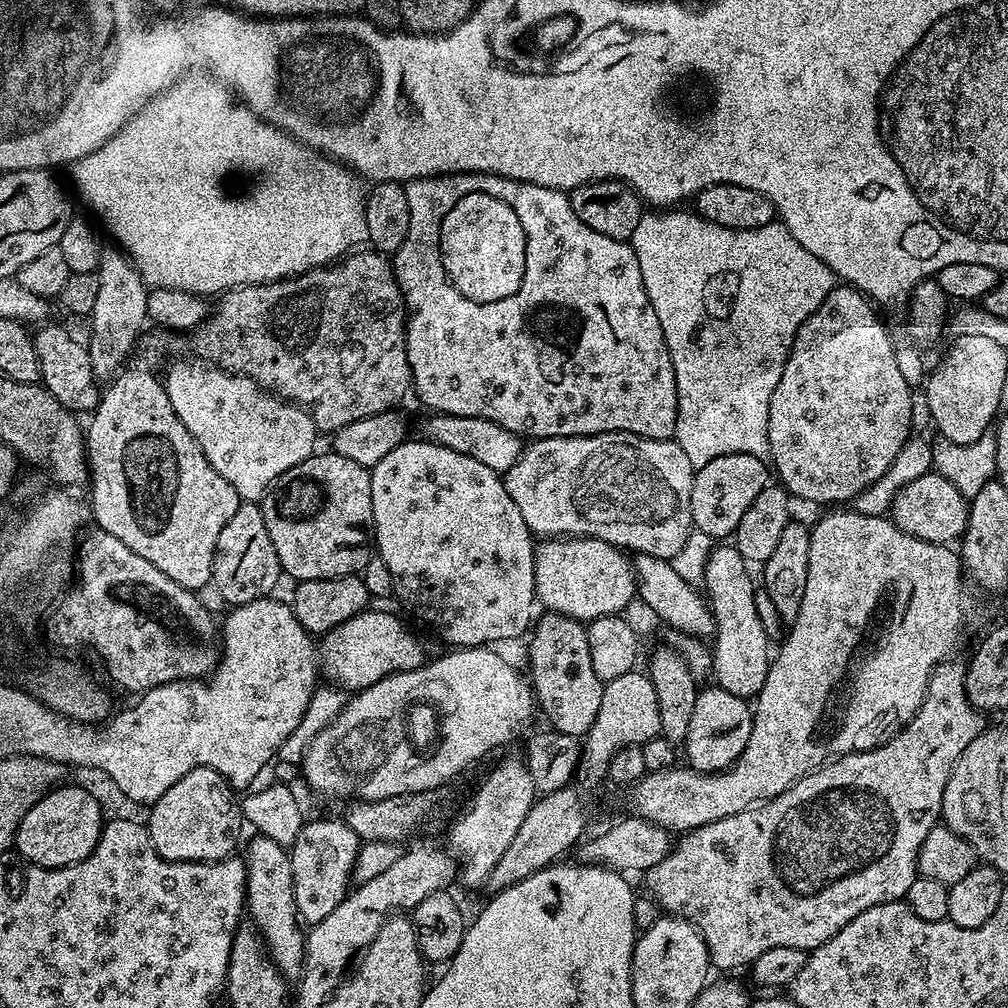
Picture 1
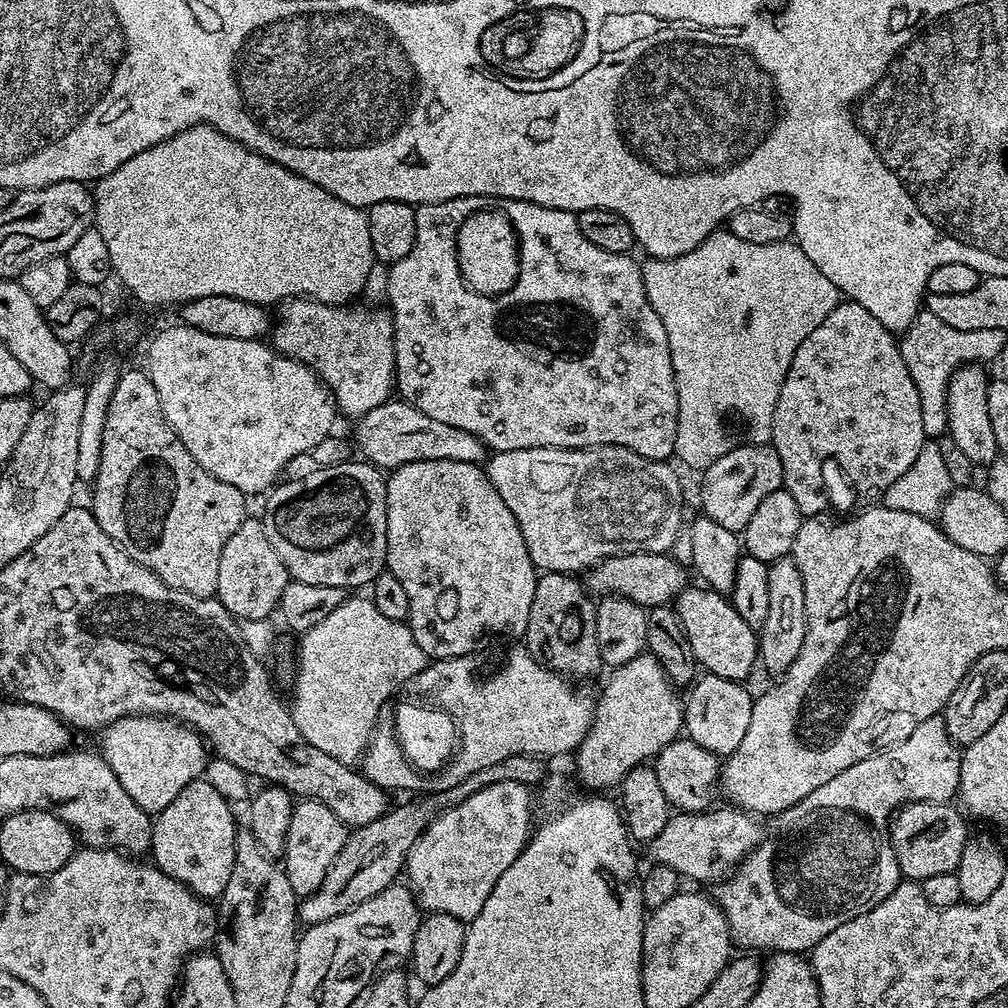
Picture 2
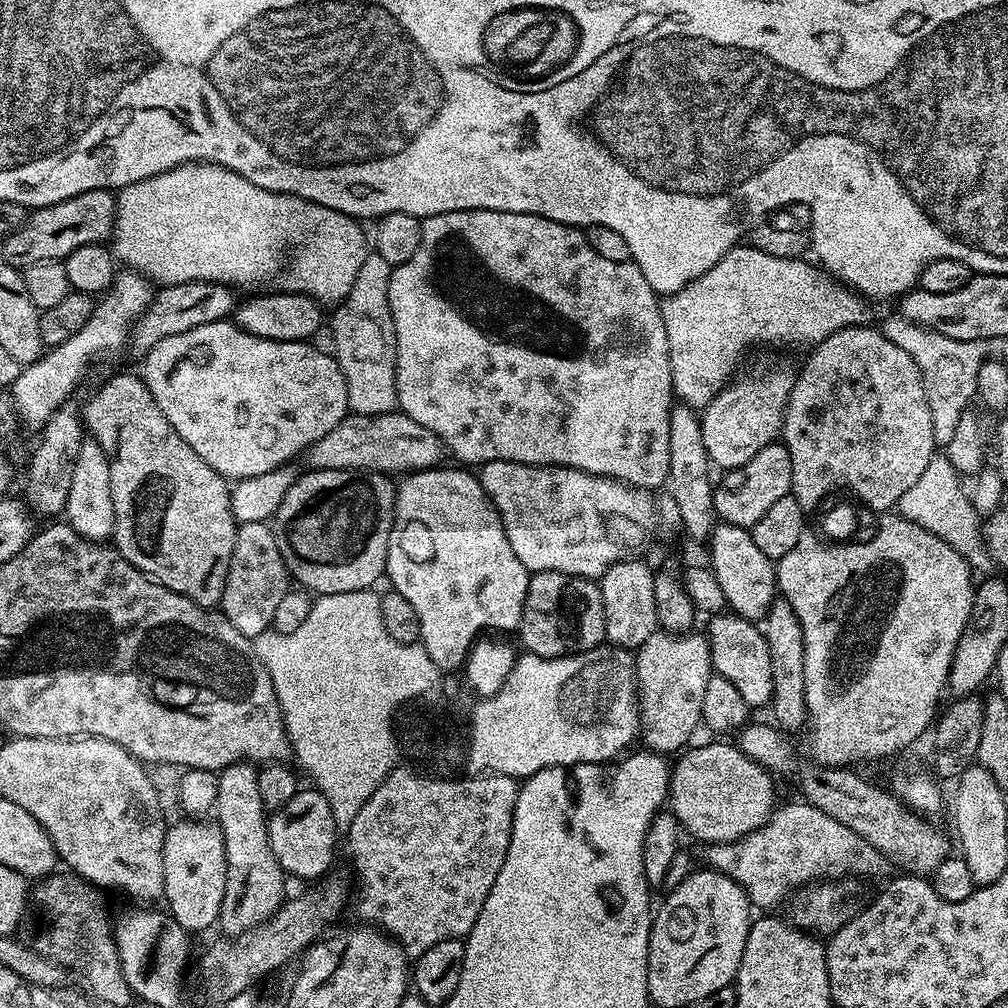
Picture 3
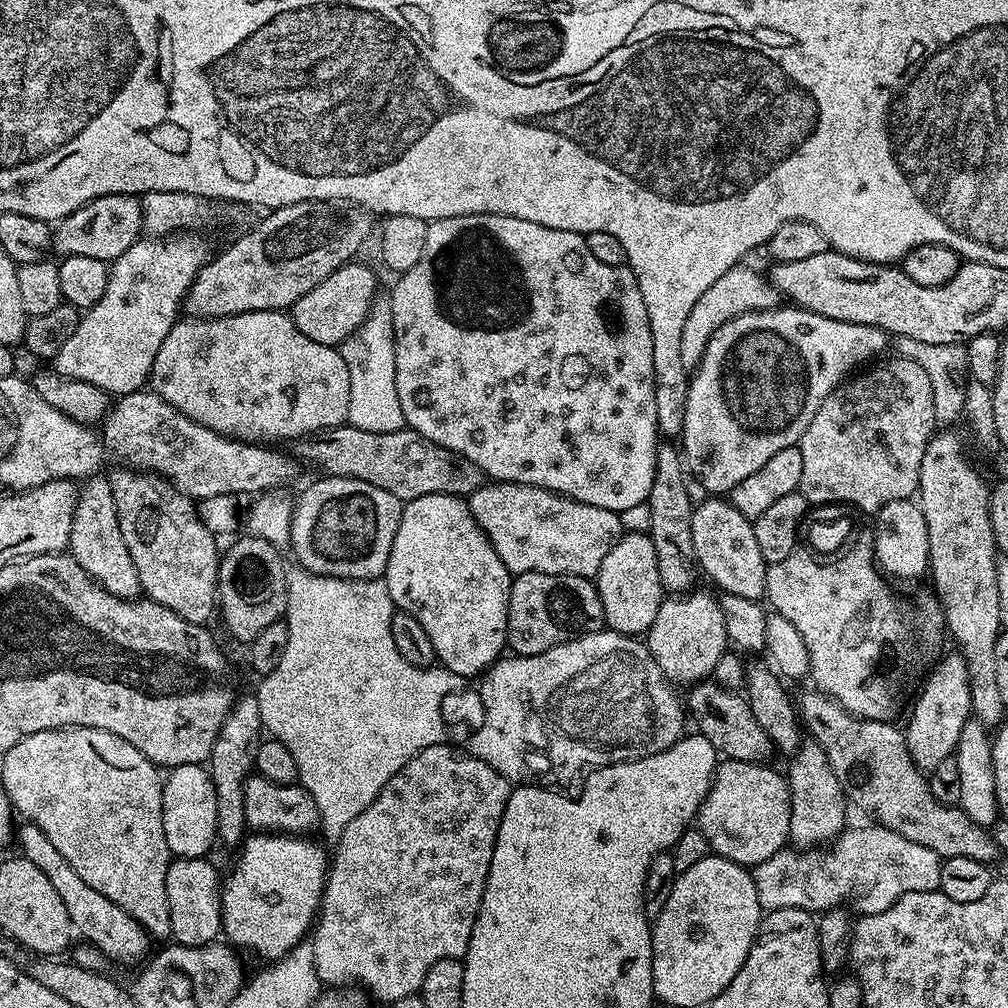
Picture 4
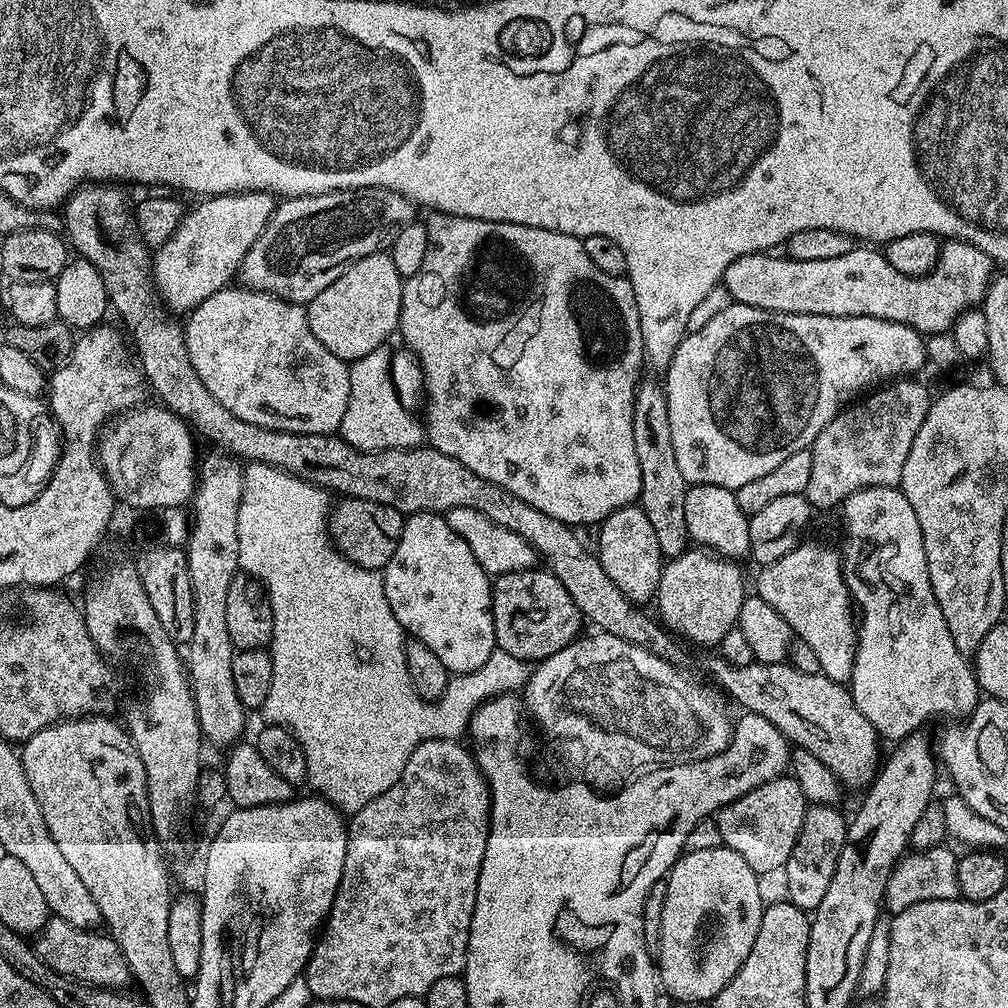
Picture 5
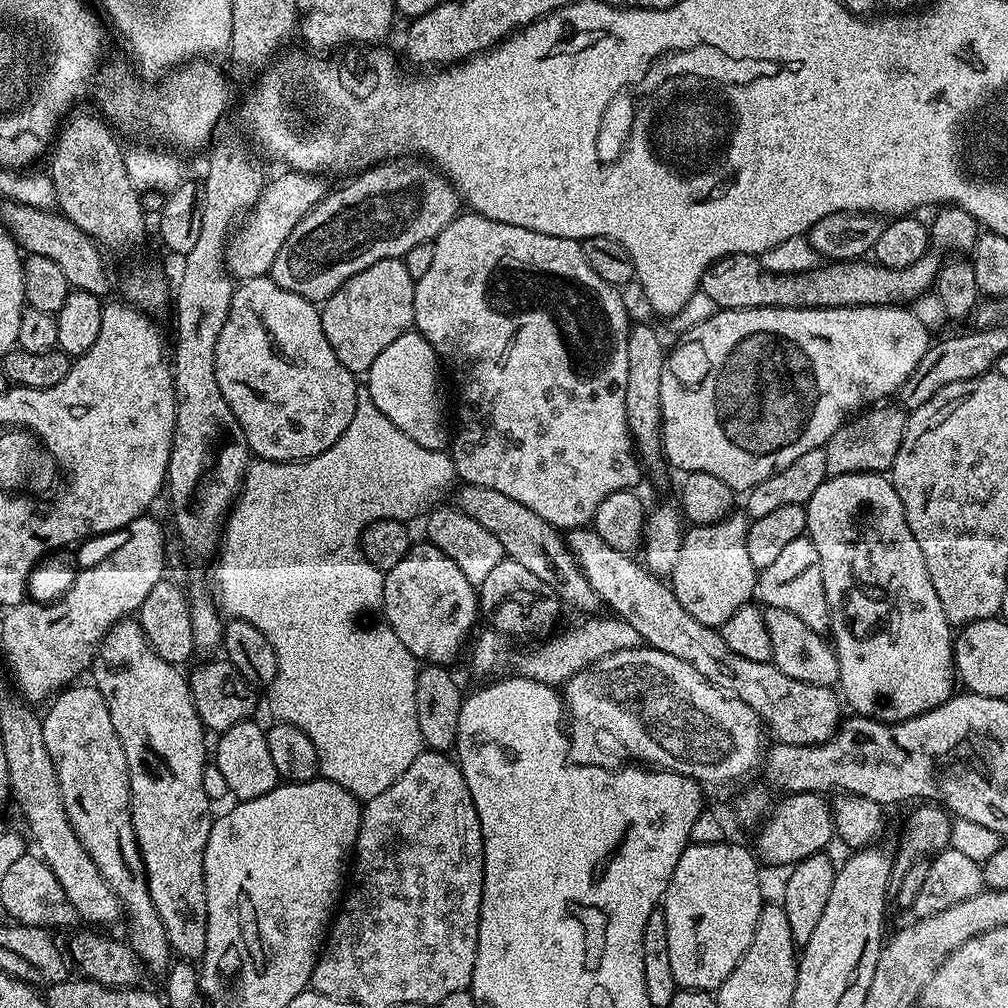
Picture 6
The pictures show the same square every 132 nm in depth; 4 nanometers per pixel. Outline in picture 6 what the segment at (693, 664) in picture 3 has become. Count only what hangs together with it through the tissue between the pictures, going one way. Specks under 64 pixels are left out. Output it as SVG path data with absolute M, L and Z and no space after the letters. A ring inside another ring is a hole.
M733 511L713 524L689 527L670 577L672 593L678 602L682 602L682 610L714 629L719 629L742 605L749 603L756 590L758 569L750 562L746 550L750 520L743 511L740 512Z

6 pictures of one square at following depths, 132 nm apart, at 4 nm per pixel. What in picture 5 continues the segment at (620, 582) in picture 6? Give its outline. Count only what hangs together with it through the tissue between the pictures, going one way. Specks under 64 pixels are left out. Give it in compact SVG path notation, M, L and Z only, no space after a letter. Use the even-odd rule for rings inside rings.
M719 654L713 655L708 664L709 674L724 687L725 697L733 696L744 712L762 714L766 722L774 722L789 745L806 750L814 754L814 758L826 762L841 785L863 789L876 778L882 760L882 752L880 756L876 743L881 743L882 738L874 726L866 722L862 710L854 706L852 693L845 685L820 675L819 671L811 671L803 672L792 662L734 666Z

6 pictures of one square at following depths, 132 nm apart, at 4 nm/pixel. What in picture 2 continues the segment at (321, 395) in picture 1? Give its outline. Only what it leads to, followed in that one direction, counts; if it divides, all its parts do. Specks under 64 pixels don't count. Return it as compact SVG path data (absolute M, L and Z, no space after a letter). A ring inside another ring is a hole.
M297 298L292 301L287 301L281 307L281 314L278 318L278 322L274 324L270 340L273 348L277 352L282 353L284 356L290 357L292 360L299 361L300 364L306 365L323 383L329 392L332 393L333 400L336 403L337 411L344 417L344 415L350 417L350 420L360 419L369 413L375 406L380 406L388 399L391 399L395 389L395 375L396 375L396 343L393 338L393 322L391 313L385 309L378 310L376 306L364 306L368 308L362 308L359 304L347 304L347 305L335 305L335 304L322 304L316 300L305 300L303 298Z

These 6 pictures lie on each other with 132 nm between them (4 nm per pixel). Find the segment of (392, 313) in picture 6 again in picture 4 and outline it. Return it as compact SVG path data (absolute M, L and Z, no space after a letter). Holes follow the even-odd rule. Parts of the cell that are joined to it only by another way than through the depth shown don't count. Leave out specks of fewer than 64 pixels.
M349 262L334 270L330 278L318 282L318 286L310 290L310 294L302 294L302 298L292 304L290 315L294 326L298 326L298 330L302 330L306 338L339 346L344 343L346 337L354 334L354 330L358 330L358 326L362 326L366 314L372 308L372 301L378 295L378 289L375 270L356 263Z

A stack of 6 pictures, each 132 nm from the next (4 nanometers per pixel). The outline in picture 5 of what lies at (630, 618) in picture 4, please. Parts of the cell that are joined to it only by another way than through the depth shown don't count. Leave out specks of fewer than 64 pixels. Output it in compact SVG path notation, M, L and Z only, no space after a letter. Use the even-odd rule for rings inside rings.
M629 506L610 514L599 525L600 548L598 555L602 562L602 570L610 577L610 582L622 590L627 600L637 606L644 606L655 597L660 575L666 560L660 555L658 538L650 526L650 518L639 506Z

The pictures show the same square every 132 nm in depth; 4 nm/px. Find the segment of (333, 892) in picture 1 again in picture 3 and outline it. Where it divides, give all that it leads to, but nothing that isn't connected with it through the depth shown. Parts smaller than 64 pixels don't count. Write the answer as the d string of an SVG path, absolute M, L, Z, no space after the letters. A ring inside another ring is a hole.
M308 786L305 792L304 789L298 790L290 802L275 809L268 817L268 833L270 850L274 850L274 858L278 858L280 867L289 877L319 881L329 871L327 868L336 856L338 829L330 802L326 802L324 795L315 787Z

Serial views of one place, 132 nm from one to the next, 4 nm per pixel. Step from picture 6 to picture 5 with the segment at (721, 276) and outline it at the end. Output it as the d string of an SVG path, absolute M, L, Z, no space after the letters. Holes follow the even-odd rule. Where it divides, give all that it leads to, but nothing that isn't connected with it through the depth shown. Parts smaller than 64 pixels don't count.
M955 238L945 239L941 243L936 268L924 276L898 274L898 270L894 270L894 266L886 262L883 251L872 246L854 246L850 254L842 254L839 258L825 258L822 262L798 262L788 259L784 254L772 255L776 254L746 254L734 258L734 262L726 266L722 287L735 303L782 314L882 318L910 326L921 334L949 331L954 321L969 308L983 305L988 283L994 275L994 261L988 257L986 250L978 250L978 246L974 246L970 240Z

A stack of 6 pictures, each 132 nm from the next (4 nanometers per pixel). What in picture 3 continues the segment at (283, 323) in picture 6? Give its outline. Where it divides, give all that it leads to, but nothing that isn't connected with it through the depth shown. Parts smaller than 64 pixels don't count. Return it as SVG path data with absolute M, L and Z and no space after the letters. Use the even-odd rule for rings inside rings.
M231 319L219 320L210 322L206 326L194 326L194 330L186 330L186 334L174 334L170 338L162 338L162 342L158 342L158 346L154 346L149 350L148 355L143 357L142 378L146 382L150 394L154 394L154 402L158 402L158 410L162 410L162 414L166 414L166 422L170 422L170 426L174 426L174 430L178 430L178 434L184 439L186 446L190 446L190 450L194 450L194 454L198 454L198 458L202 458L202 462L206 462L206 466L213 468L218 475L235 482L242 478L254 478L258 474L266 474L275 468L285 467L289 462L292 462L288 460L294 459L299 452L300 455L307 453L310 445L318 442L318 438L330 434L330 430L334 430L334 426L338 426L338 422L342 422L344 417L349 415L346 378L338 366L335 355L329 354L327 351L325 351L326 353L319 352L314 345L315 343L303 340L278 342L277 340L258 338L254 334L246 334L246 330L242 330Z

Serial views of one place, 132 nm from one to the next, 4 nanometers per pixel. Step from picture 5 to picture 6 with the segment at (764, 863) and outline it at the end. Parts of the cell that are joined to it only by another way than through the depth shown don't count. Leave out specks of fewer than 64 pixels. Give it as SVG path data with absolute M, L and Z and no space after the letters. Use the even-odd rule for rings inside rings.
M794 792L783 798L785 800L780 800L777 804L775 801L766 819L759 825L755 851L763 863L765 860L768 864L791 866L824 852L827 844L834 840L834 825L829 801L821 793Z

